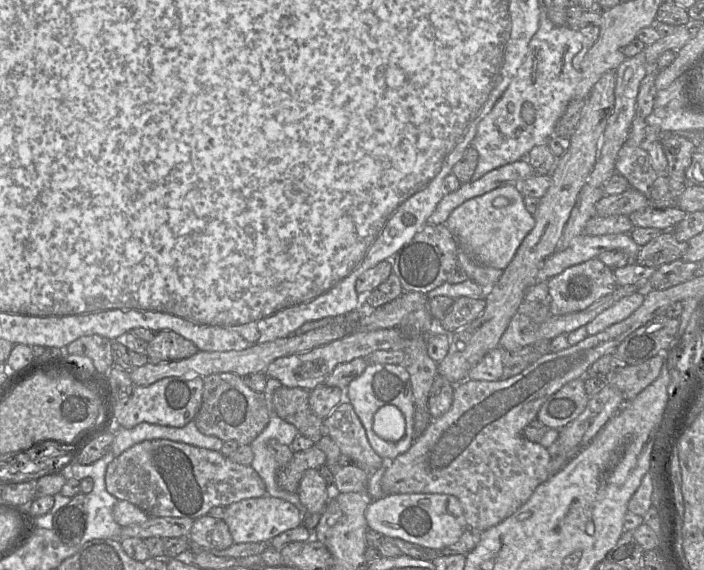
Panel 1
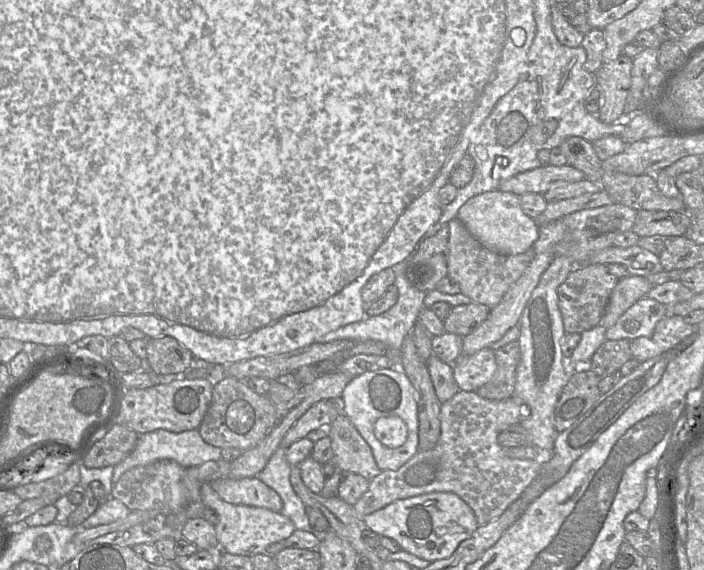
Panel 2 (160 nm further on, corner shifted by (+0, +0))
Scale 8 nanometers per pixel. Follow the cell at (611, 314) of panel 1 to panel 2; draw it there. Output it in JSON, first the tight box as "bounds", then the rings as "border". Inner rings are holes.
{"bounds":[606,297,664,339],"border":[[[643,297],[629,307],[613,326],[607,328],[606,339],[650,337],[656,324],[664,317],[663,304],[653,298]]]}

